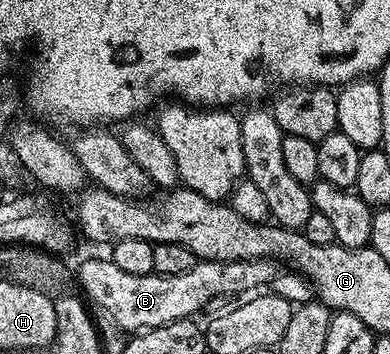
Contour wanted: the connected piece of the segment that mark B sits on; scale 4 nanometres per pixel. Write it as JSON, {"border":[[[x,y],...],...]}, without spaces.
{"border":[[[102,256],[90,257],[79,267],[78,281],[82,284],[81,292],[91,302],[94,300],[110,316],[107,318],[113,324],[127,335],[137,335],[173,321],[193,318],[198,315],[194,313],[201,314],[206,305],[217,297],[237,298],[238,293],[250,295],[265,290],[279,272],[279,262],[265,257],[243,261],[198,261],[192,271],[184,271],[180,275],[160,275],[155,272],[128,275],[128,271],[120,271],[116,263]]]}

